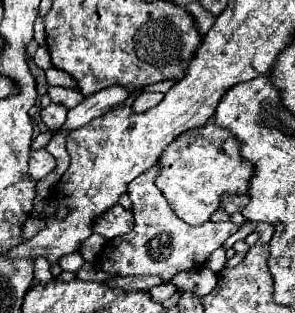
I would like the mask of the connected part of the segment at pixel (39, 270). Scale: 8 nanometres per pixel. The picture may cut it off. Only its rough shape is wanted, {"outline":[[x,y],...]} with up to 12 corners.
{"outline":[[45,256],[35,262],[33,284],[47,282],[53,278],[45,264],[51,266]]}

